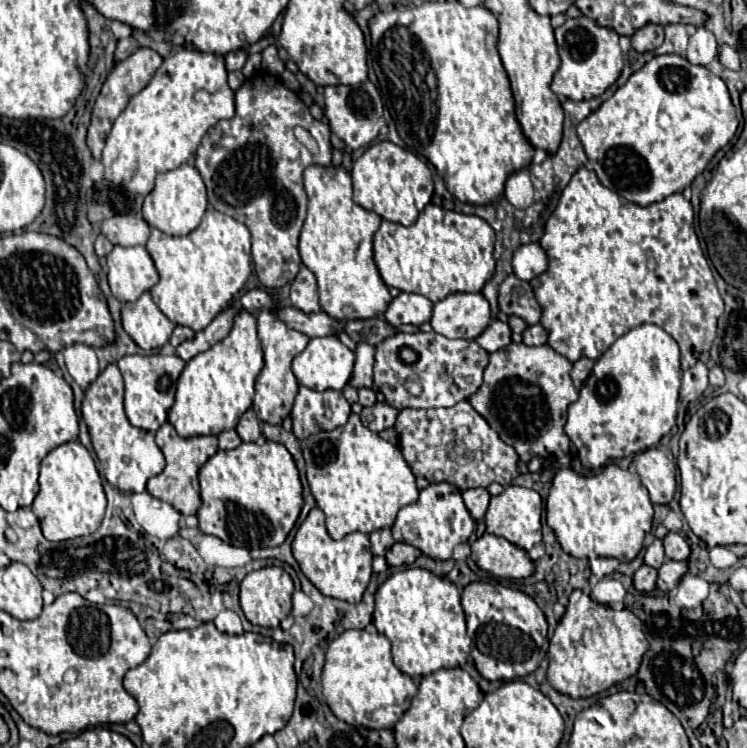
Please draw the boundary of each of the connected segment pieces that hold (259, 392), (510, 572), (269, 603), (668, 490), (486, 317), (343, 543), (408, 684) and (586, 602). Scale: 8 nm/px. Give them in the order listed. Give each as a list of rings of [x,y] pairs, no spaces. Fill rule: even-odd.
[[[262,309],[258,313],[258,337],[260,337],[262,349],[264,349],[264,367],[256,379],[256,397],[254,397],[252,407],[254,407],[254,413],[258,415],[258,419],[272,423],[272,425],[280,425],[282,419],[286,415],[290,415],[294,397],[298,393],[298,381],[290,367],[292,359],[306,347],[310,337],[296,329],[290,329],[282,319],[278,319],[278,315],[274,311],[266,311],[266,309]]]
[[[484,533],[472,543],[472,559],[480,569],[504,579],[524,579],[534,571],[534,563],[524,549],[492,533]]]
[[[264,567],[258,571],[252,571],[244,577],[240,583],[240,605],[246,615],[246,619],[252,625],[260,627],[274,627],[292,611],[292,591],[294,583],[292,577],[282,567]]]
[[[664,447],[636,453],[632,461],[636,473],[650,493],[652,503],[670,503],[676,491],[676,460]]]
[[[454,293],[434,305],[430,325],[450,339],[476,339],[490,323],[490,305],[480,293]]]
[[[314,507],[306,521],[300,525],[294,541],[292,541],[292,553],[298,561],[302,573],[310,579],[310,583],[324,595],[342,599],[348,603],[360,603],[364,589],[372,575],[372,551],[370,551],[370,539],[368,535],[362,535],[360,531],[354,531],[346,535],[340,541],[334,541],[324,525],[324,513]]]
[[[370,623],[361,630],[344,631],[330,643],[322,671],[322,695],[330,711],[344,723],[368,729],[392,729],[410,707],[416,685],[408,675],[396,669],[390,639],[380,635]]]
[[[576,589],[576,591],[572,591],[566,613],[560,619],[560,623],[550,639],[550,649],[548,649],[550,667],[548,667],[546,677],[548,677],[548,683],[564,695],[570,695],[574,699],[592,697],[628,677],[632,677],[638,671],[642,655],[646,651],[648,651],[648,639],[642,631],[642,621],[632,611],[628,611],[628,609],[616,611],[608,605],[600,605],[600,603],[592,601],[588,595],[584,595],[580,589]]]

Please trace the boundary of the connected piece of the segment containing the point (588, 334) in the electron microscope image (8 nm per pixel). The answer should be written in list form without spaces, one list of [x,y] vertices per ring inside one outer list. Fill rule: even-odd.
[[[580,167],[574,175],[572,175],[572,181],[568,183],[568,187],[562,191],[562,197],[558,201],[558,207],[554,209],[552,217],[546,221],[546,229],[544,229],[544,235],[540,239],[540,245],[546,249],[548,253],[548,269],[534,277],[530,281],[532,289],[534,289],[534,295],[536,299],[540,301],[542,305],[542,319],[540,319],[540,325],[548,331],[548,345],[558,351],[560,355],[564,355],[568,361],[578,361],[580,357],[590,357],[590,359],[598,359],[618,337],[622,337],[626,331],[630,331],[632,327],[636,325],[642,325],[642,323],[654,323],[654,325],[660,325],[664,327],[680,345],[680,355],[682,355],[682,369],[688,369],[692,367],[700,353],[702,351],[708,351],[714,337],[716,337],[716,323],[724,311],[724,301],[718,293],[718,287],[716,287],[716,281],[712,277],[712,269],[704,257],[704,251],[698,243],[698,237],[694,233],[694,209],[690,205],[690,201],[686,201],[680,193],[674,193],[670,197],[666,197],[664,201],[660,203],[652,203],[648,207],[640,207],[640,205],[634,205],[634,203],[628,203],[624,201],[618,193],[610,191],[608,187],[604,187],[596,173],[586,169],[586,167]],[[650,261],[656,261],[656,267],[650,269]]]

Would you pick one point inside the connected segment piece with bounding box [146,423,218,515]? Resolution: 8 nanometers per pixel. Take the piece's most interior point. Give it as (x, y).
(178, 484)

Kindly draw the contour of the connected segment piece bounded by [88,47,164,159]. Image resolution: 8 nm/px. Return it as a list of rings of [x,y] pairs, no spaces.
[[[140,47],[128,59],[124,59],[124,61],[120,61],[120,63],[114,65],[112,73],[108,75],[108,79],[106,79],[106,83],[104,83],[98,99],[96,99],[96,105],[94,105],[94,111],[92,111],[92,123],[88,127],[88,147],[90,147],[94,159],[100,159],[106,135],[110,133],[110,127],[112,127],[114,119],[122,113],[122,109],[126,107],[126,103],[130,101],[130,97],[136,95],[138,91],[142,91],[146,87],[146,83],[152,79],[154,71],[162,65],[162,61],[164,59],[154,49]]]

